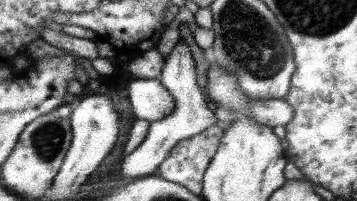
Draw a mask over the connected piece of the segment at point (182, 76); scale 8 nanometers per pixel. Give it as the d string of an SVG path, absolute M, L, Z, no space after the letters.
M179 38L178 43L176 43L171 53L167 55L158 78L162 85L166 86L166 89L173 95L177 107L174 108L174 112L169 116L151 121L144 141L140 142L140 145L132 153L124 157L121 163L124 184L142 176L149 176L156 173L158 166L166 159L168 152L172 151L172 147L178 141L203 132L218 121L214 115L214 111L210 110L206 105L203 89L200 88L196 81L194 57L192 57L190 46L184 39Z

